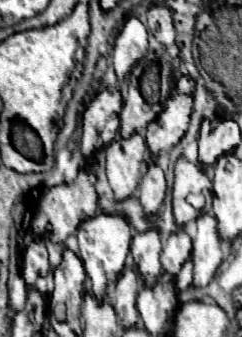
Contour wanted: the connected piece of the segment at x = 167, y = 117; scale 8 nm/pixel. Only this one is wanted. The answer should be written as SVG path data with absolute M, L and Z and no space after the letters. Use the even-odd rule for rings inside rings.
M189 77L177 79L175 91L167 99L163 113L153 123L149 123L145 145L155 163L159 161L161 153L175 147L179 139L185 135L191 115L191 105L193 105L191 91L193 91L193 81Z

